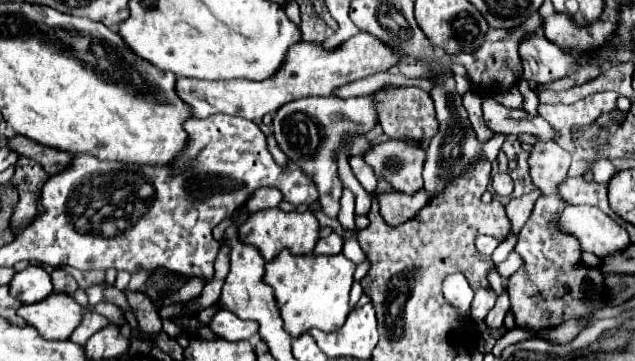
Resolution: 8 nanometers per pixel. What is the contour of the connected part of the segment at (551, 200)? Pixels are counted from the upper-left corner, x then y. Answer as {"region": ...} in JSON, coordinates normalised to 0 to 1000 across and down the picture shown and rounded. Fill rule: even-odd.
{"region":[[[843,393],[833,460],[836,493],[852,526],[852,543],[846,548],[830,620],[820,632],[811,681],[811,693],[824,715],[824,737],[798,781],[811,903],[833,920],[874,909],[893,886],[909,886],[918,892],[918,903],[931,903],[937,892],[934,864],[959,837],[953,820],[956,798],[950,753],[921,737],[915,726],[912,665],[899,648],[887,648],[887,637],[880,637],[880,626],[874,620],[880,593],[893,576],[893,560],[883,548],[877,515],[883,499],[890,499],[896,454],[899,427],[877,393]]]}

